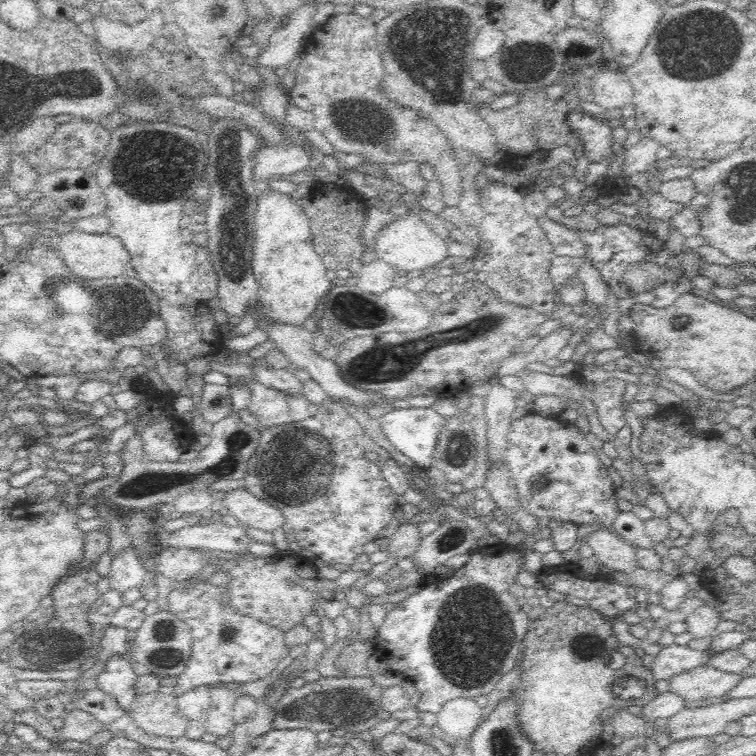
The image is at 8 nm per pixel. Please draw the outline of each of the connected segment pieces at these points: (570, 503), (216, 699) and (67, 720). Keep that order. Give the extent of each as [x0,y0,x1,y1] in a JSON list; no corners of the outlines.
[[503,412,621,529],[207,685,239,738],[58,709,107,742]]

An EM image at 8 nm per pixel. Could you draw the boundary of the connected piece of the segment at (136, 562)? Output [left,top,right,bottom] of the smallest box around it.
[108,546,148,594]

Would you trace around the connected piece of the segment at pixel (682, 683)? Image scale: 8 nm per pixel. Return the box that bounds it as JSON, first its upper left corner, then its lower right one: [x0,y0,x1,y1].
[667,664,742,702]

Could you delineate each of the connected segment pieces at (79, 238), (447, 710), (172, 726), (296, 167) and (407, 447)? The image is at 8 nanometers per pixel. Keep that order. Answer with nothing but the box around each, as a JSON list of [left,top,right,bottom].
[[51,229,131,279],[437,698,481,741],[129,689,189,738],[253,142,311,181],[377,407,447,469]]

